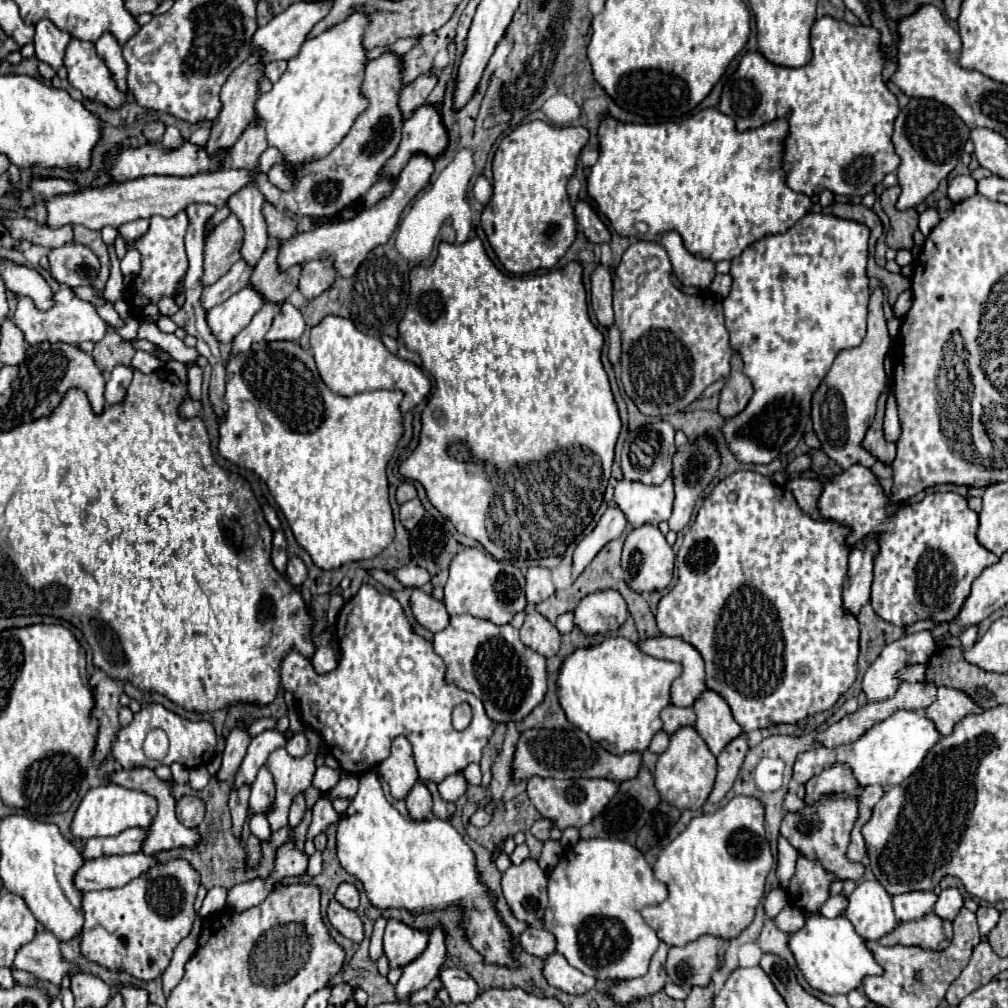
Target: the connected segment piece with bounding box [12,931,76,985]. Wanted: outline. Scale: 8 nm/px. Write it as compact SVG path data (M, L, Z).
M50 931L38 933L32 943L28 943L28 947L22 947L16 953L12 967L24 969L36 979L46 979L54 985L60 985L64 973L76 973L76 967L60 955L58 939Z

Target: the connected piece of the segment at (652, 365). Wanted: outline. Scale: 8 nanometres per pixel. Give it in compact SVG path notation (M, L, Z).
M636 241L622 255L614 271L614 315L622 337L622 385L626 395L644 415L672 415L694 403L702 391L730 373L730 357L734 353L728 331L724 327L722 303L710 295L684 295L672 285L672 265L660 243Z

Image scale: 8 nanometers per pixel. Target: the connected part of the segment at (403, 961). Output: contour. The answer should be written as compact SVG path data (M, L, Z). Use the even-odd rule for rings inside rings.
M390 919L384 933L384 955L390 959L390 969L404 967L416 959L428 945L430 931L414 929L404 921Z

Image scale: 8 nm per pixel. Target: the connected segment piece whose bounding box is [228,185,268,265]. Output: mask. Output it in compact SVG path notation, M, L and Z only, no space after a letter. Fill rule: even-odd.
M248 185L246 189L238 191L228 199L228 207L244 225L244 245L240 251L242 259L246 259L252 265L258 263L258 259L268 247L262 203L264 203L264 195L254 185Z

